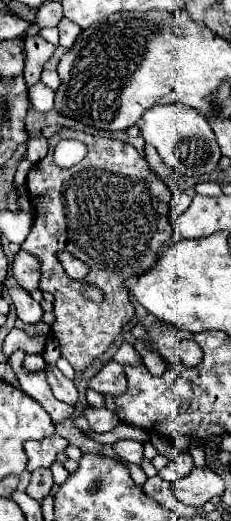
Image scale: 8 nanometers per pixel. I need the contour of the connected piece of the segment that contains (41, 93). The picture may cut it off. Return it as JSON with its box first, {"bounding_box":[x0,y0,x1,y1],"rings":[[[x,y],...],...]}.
{"bounding_box":[29,81,53,113],"rings":[[[37,81],[29,89],[29,101],[31,101],[33,109],[45,113],[45,111],[49,111],[53,107],[53,91],[47,85],[43,85],[41,81]]]}

